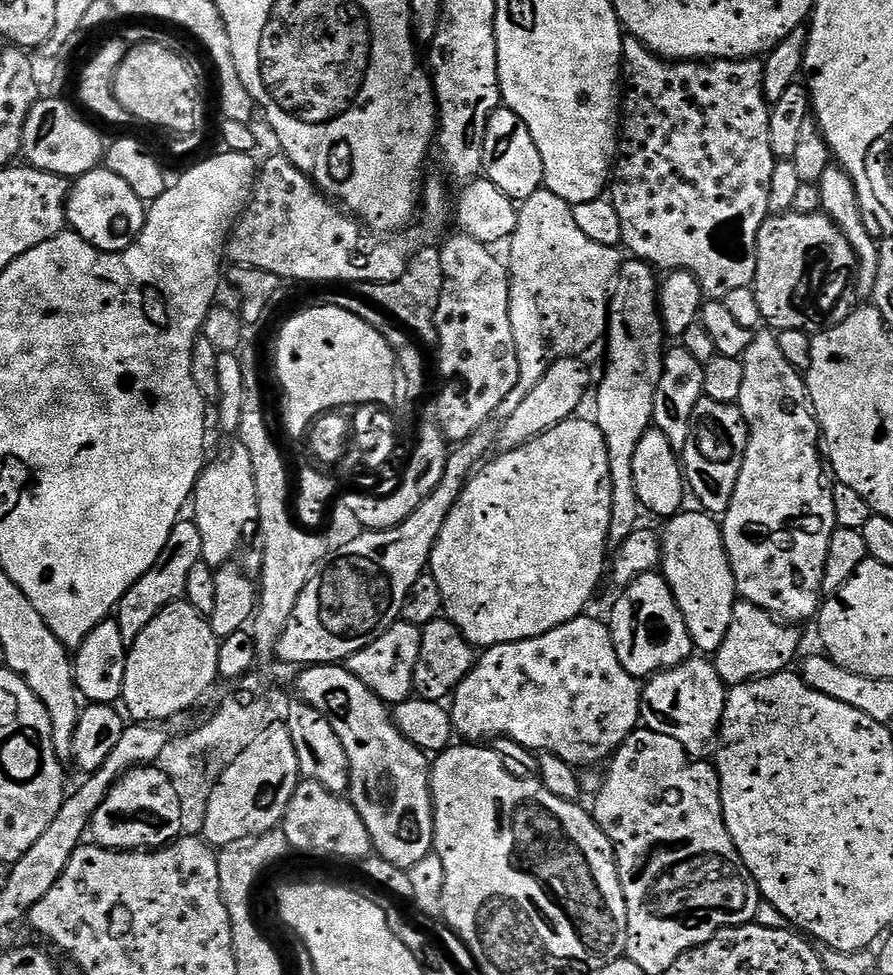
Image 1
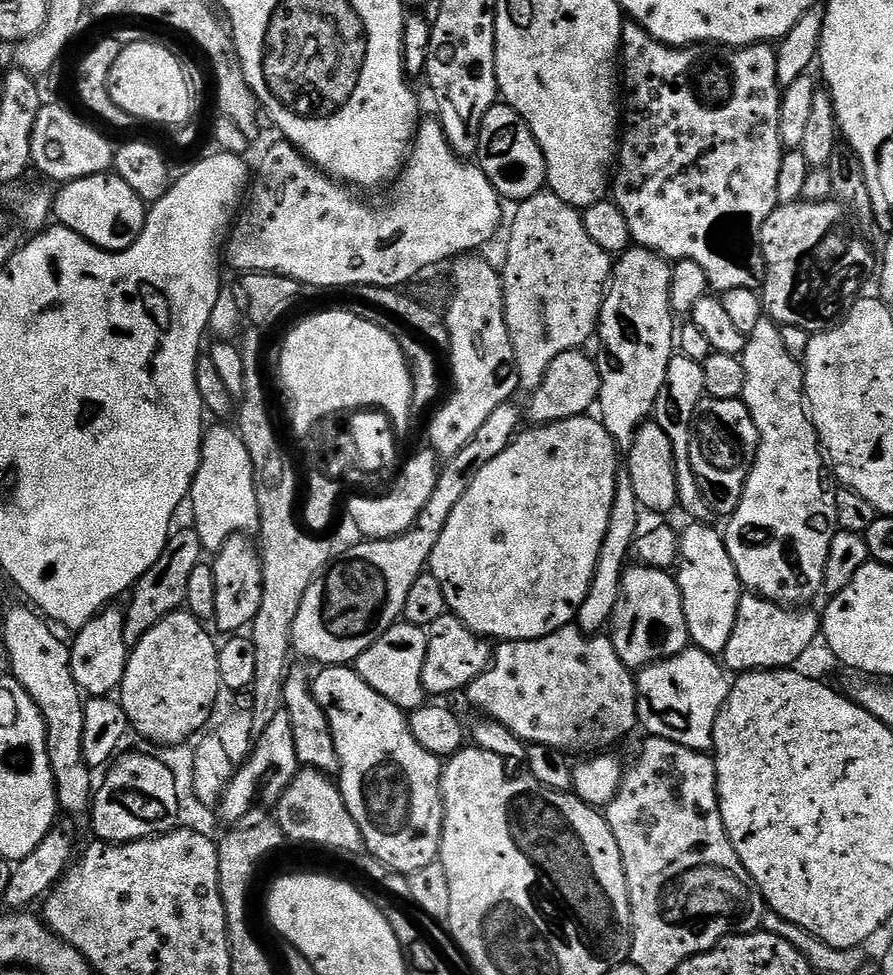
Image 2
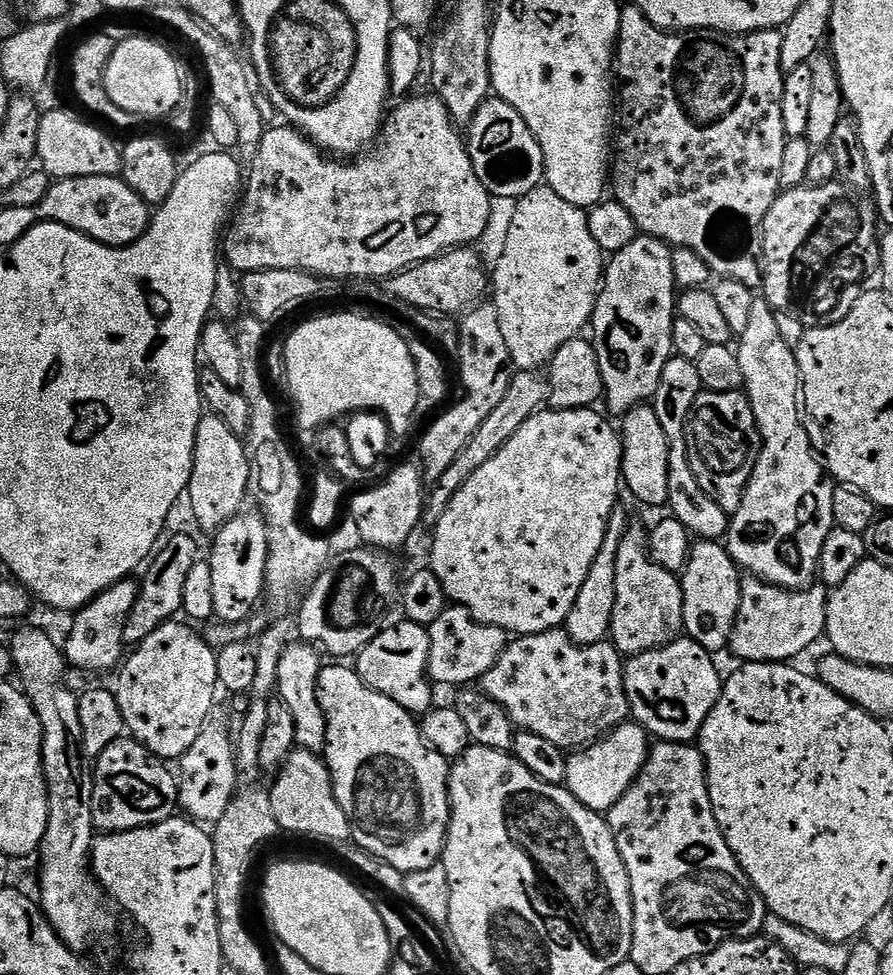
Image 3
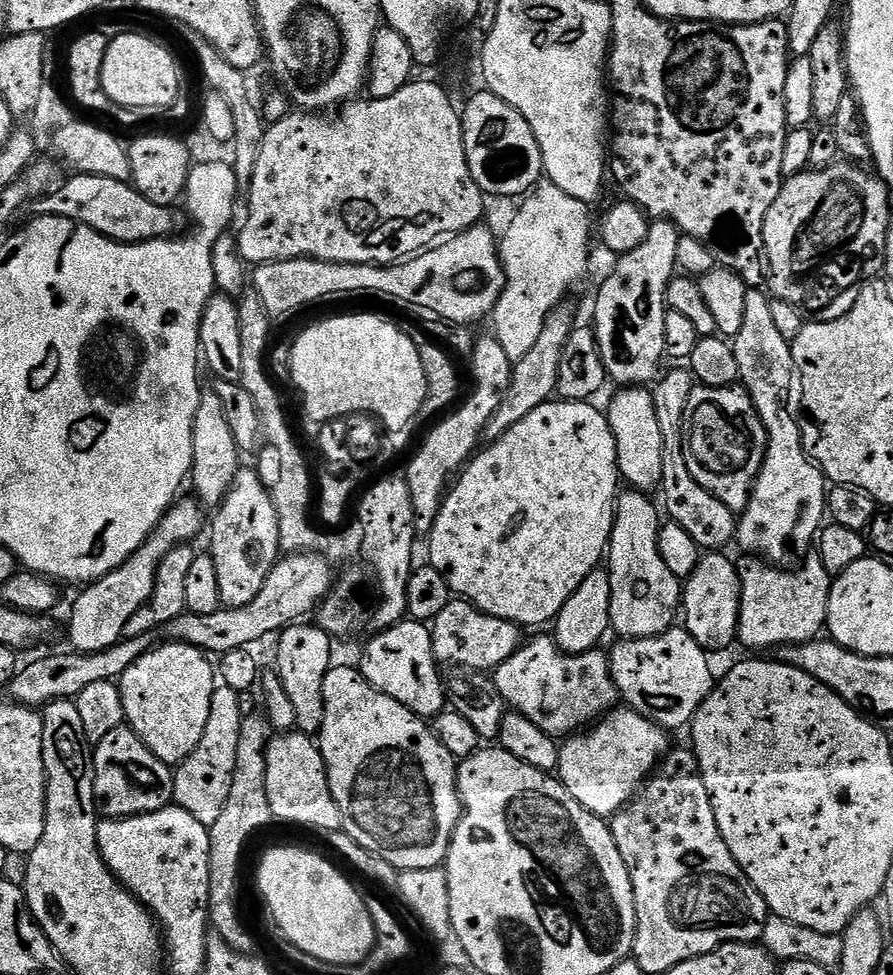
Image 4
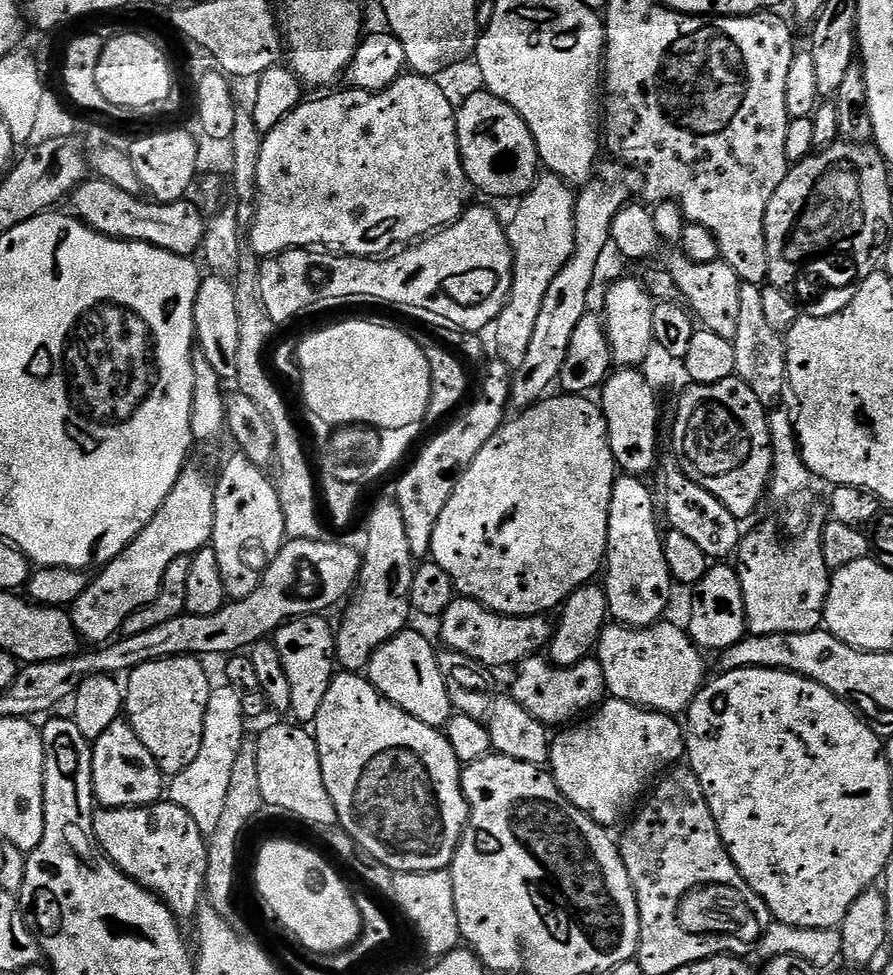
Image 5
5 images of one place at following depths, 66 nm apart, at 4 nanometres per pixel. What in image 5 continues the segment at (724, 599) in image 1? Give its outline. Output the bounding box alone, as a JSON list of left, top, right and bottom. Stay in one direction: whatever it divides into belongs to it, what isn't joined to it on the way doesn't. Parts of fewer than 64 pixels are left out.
[686,562,746,650]

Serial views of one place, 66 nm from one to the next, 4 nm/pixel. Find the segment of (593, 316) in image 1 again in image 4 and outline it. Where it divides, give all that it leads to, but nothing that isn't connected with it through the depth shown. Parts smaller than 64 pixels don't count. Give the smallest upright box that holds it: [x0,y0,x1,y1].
[491,178,594,361]

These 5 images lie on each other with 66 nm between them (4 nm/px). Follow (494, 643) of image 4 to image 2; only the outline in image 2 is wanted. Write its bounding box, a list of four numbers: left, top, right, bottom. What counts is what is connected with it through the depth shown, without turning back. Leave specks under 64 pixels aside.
[422,614,494,698]

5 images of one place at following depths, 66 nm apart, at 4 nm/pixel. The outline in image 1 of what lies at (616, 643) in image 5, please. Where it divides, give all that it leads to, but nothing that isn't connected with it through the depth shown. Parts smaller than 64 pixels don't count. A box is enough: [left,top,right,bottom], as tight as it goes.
[640,658,726,758]

